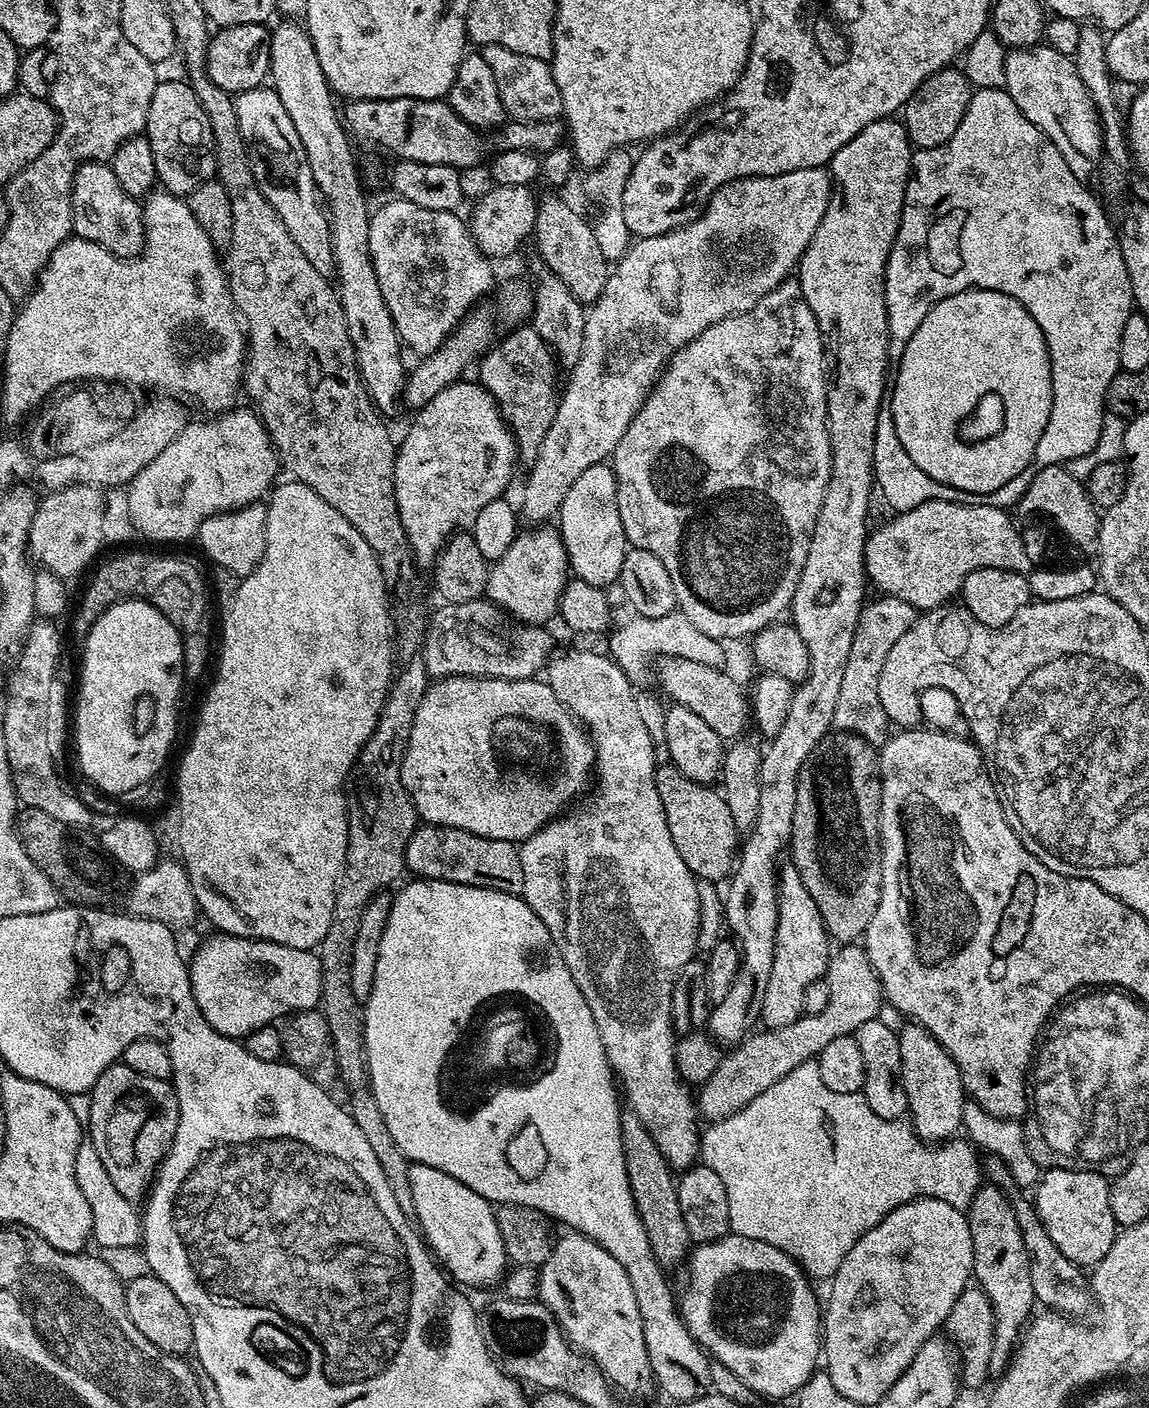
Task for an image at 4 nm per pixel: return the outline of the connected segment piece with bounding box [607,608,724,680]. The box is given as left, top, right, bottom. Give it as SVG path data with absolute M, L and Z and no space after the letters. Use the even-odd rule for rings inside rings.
M677 608L662 618L634 616L631 619L611 636L608 642L609 649L607 648L611 658L631 679L638 680L638 677L645 674L646 661L650 662L661 656L684 657L715 668L723 665L723 643L704 634L680 609Z

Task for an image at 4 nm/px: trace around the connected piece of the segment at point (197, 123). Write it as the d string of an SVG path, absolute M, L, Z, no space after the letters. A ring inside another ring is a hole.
M161 79L157 83L154 98L150 98L150 110L146 118L144 132L150 142L150 150L154 150L157 181L172 195L184 198L187 197L188 193L194 191L200 183L213 179L216 171L216 159L212 153L210 118L206 118L206 110L202 110L202 102L198 102L191 83L181 80Z

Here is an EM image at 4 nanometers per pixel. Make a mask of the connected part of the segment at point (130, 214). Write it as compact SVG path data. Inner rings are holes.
M89 160L86 164L76 167L76 173L72 179L72 230L83 240L92 240L95 244L101 244L110 254L120 256L123 260L131 260L133 256L139 256L144 250L144 210L141 201L137 197L126 194L118 178L114 178L114 170L111 163L99 160Z

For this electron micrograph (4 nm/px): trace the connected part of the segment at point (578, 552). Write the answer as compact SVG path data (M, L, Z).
M611 463L590 466L566 490L566 498L560 503L558 527L568 555L568 567L575 579L602 589L619 581L622 558L626 558L630 545L626 530L622 530L622 514L618 514L618 486Z

